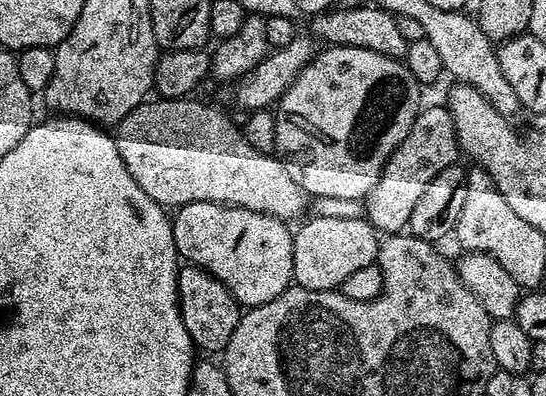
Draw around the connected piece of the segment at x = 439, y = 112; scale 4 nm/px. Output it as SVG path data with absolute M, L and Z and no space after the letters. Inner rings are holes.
M422 107L415 118L415 126L407 130L407 138L399 142L399 146L383 166L379 182L364 198L364 215L369 223L381 234L400 233L408 225L411 210L415 210L415 205L418 204L423 190L427 190L431 178L435 178L439 170L458 163L458 160L459 145L455 134L455 122L448 107Z

